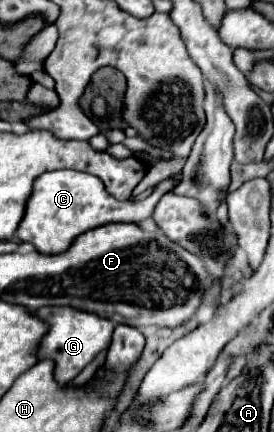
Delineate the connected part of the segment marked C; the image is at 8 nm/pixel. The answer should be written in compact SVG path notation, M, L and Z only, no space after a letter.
M55 170L39 176L35 180L35 190L29 198L27 212L19 224L17 236L21 242L31 242L41 254L61 254L73 240L91 228L111 224L111 222L137 222L135 218L151 218L159 198L181 182L182 173L177 173L163 180L157 190L143 200L113 200L105 190L105 184L97 176L85 174L79 170Z

